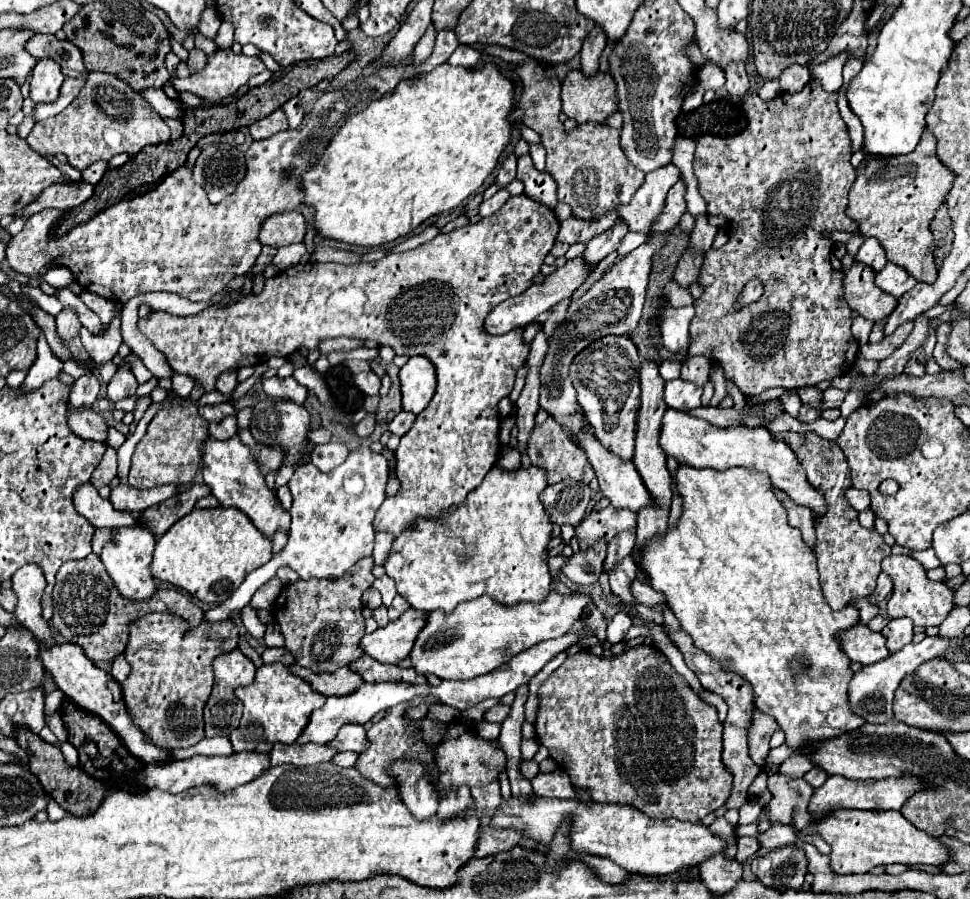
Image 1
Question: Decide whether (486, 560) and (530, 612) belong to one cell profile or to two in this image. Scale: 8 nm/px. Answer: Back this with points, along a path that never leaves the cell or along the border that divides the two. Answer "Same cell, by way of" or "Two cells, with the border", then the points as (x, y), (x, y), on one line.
Two cells, with the border (469, 601), (486, 594), (507, 606), (514, 606), (525, 602), (539, 603), (539, 600), (546, 599), (552, 587)

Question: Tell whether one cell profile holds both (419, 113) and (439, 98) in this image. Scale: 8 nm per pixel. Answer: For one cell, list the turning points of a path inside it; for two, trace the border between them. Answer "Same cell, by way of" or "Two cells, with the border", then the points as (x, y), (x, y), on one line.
Same cell, by way of (428, 103)

